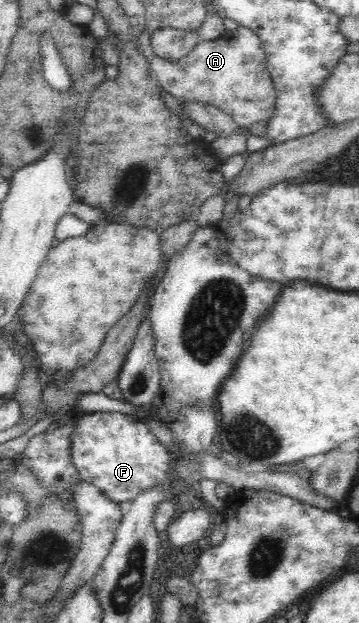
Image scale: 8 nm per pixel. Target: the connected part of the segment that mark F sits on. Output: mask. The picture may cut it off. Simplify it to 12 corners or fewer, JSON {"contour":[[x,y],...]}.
{"contour":[[78,418],[71,460],[115,503],[170,477],[173,450],[144,419]]}

